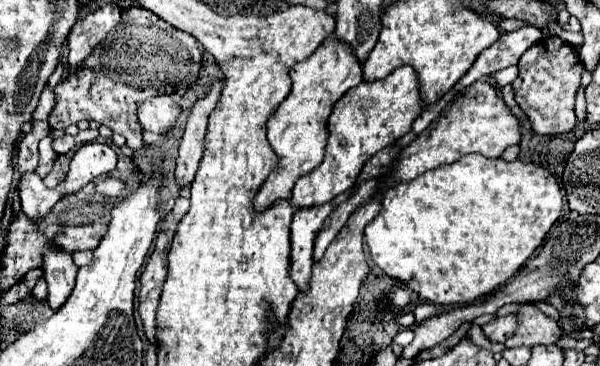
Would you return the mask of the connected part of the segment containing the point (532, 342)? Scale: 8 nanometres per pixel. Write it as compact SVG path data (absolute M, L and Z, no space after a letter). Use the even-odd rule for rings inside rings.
M523 305L519 311L519 329L515 337L511 337L505 345L507 347L537 347L537 345L551 345L557 343L563 333L559 325L543 315L535 305Z

